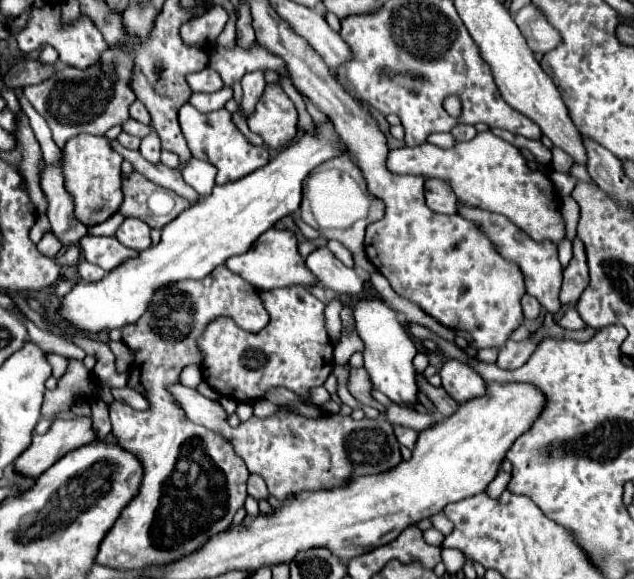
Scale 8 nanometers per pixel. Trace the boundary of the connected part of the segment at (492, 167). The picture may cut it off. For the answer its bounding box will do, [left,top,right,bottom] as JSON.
[385,131,565,243]

